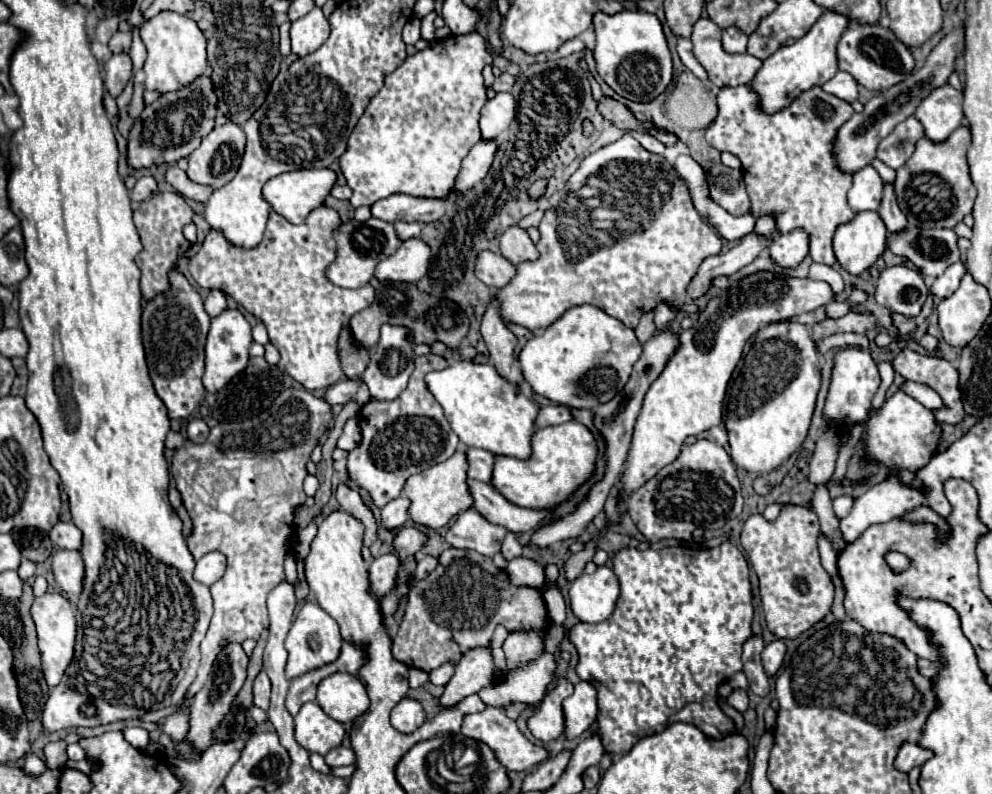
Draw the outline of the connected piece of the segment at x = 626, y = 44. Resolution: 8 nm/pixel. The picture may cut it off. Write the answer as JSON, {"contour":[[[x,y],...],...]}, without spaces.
{"contour":[[[621,11],[617,15],[597,13],[593,17],[595,25],[595,63],[601,79],[621,97],[635,103],[649,103],[661,95],[673,79],[671,53],[655,15],[643,11]]]}

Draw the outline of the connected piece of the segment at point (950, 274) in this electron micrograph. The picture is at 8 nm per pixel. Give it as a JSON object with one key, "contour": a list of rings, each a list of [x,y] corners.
{"contour":[[[961,261],[949,265],[947,271],[945,271],[943,275],[939,275],[939,277],[935,279],[935,283],[931,285],[931,293],[933,293],[935,297],[939,297],[939,299],[949,297],[949,295],[957,289],[957,285],[959,285],[963,273],[965,273],[965,267],[963,267]]]}

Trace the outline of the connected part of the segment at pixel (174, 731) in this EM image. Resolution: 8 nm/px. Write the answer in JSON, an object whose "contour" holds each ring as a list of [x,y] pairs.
{"contour":[[[189,705],[175,709],[175,711],[165,719],[161,731],[163,731],[165,735],[169,735],[173,741],[183,741],[183,739],[185,739],[185,733],[189,731],[189,713],[191,713],[191,707],[189,707]]]}

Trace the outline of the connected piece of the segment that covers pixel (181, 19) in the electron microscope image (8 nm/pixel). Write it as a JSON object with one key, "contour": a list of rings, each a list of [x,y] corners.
{"contour":[[[163,11],[157,17],[149,19],[141,27],[141,39],[147,47],[145,59],[145,87],[159,93],[177,91],[185,85],[191,85],[195,79],[205,75],[207,71],[207,51],[205,51],[205,35],[197,27],[197,23],[185,15]]]}

